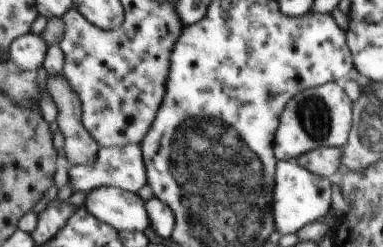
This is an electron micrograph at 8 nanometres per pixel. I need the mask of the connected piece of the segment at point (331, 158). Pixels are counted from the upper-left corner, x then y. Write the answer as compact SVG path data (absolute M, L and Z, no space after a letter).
M324 146L301 154L300 157L295 158L295 161L306 170L332 180L340 170L341 155L341 148Z

